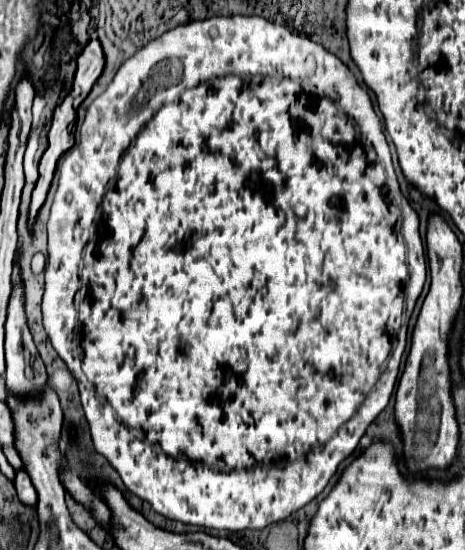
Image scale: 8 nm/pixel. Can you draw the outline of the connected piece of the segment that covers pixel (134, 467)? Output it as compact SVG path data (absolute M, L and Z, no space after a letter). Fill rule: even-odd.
M213 16L205 22L183 24L175 30L169 30L163 36L151 40L147 46L143 46L135 56L131 56L117 70L117 74L115 74L113 82L107 86L107 90L101 96L97 96L93 100L93 104L87 108L87 116L85 116L85 122L81 126L79 146L71 150L71 154L65 158L65 162L61 166L59 188L57 188L55 202L51 206L51 216L49 216L49 222L47 222L49 260L47 260L47 268L45 268L43 326L47 330L47 336L53 344L53 348L57 350L57 354L63 358L63 362L67 364L67 368L71 370L71 374L79 382L81 404L83 404L83 410L85 410L85 418L89 422L89 430L91 430L91 436L93 436L95 450L103 454L110 464L113 464L113 468L119 473L130 492L149 502L157 514L163 514L165 518L179 520L179 522L185 522L185 524L195 524L195 526L215 528L215 530L233 530L233 532L235 530L247 530L247 528L261 530L261 528L265 528L273 522L285 520L289 514L303 508L307 502L311 502L315 496L319 496L325 490L325 486L329 484L337 466L357 448L367 426L388 405L396 387L401 358L405 349L401 349L401 346L395 346L395 352L391 352L391 348L393 348L395 336L399 334L399 328L401 328L403 302L406 306L405 316L409 319L427 278L427 256L425 256L419 233L419 224L417 212L401 196L389 145L383 133L382 124L379 122L375 110L373 110L369 94L357 84L351 70L335 54L327 52L321 44L309 40L307 36L291 36L291 32L285 26L275 24L267 18L259 18L259 16ZM93 224L95 224L95 248L91 252L93 256L87 260L87 270L85 270L87 282L89 282L89 296L79 308L79 328L77 328L78 312L74 306L74 296L79 288L79 262L81 262L81 256L83 256L83 249L92 235Z

